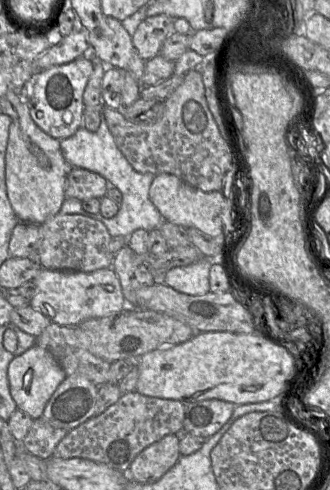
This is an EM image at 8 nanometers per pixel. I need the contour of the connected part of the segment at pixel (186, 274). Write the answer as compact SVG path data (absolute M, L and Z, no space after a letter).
M210 258L168 270L163 282L174 290L187 295L204 295L210 292L209 274L213 264Z

